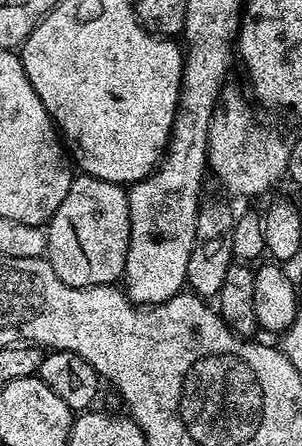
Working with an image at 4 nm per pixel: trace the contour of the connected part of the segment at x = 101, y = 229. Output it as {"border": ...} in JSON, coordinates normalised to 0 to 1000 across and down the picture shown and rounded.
{"border":[[[255,390],[232,415],[232,433],[219,433],[205,460],[192,460],[152,516],[152,578],[219,639],[321,643],[381,637],[407,619],[430,549],[424,430],[401,413]]]}

